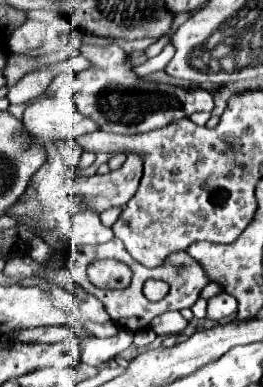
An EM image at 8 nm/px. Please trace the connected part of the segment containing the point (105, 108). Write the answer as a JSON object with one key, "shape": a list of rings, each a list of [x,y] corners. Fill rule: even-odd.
{"shape":[[[118,44],[108,46],[84,46],[82,56],[92,62],[92,68],[80,72],[74,80],[74,98],[78,110],[92,118],[100,130],[106,132],[150,132],[172,124],[174,120],[188,118],[194,112],[212,112],[214,98],[210,92],[200,88],[172,88],[164,84],[150,84],[144,78],[136,76],[128,54]]]}

